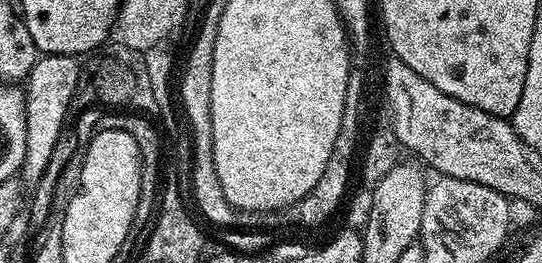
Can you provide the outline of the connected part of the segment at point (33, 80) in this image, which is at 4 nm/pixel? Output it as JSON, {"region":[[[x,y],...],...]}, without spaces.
{"region":[[[42,55],[35,62],[33,69],[23,84],[25,94],[25,121],[27,122],[27,150],[21,163],[19,179],[22,185],[32,186],[43,178],[47,162],[51,162],[51,153],[59,134],[67,126],[65,115],[69,112],[69,103],[77,92],[77,83],[81,80],[81,68],[76,56]]]}

